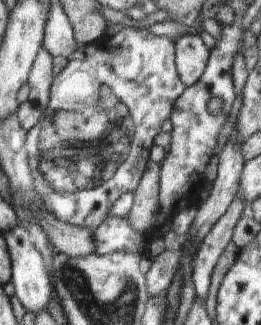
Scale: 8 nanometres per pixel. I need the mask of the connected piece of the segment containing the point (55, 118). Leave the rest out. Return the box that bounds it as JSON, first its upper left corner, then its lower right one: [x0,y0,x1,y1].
[26,27,186,226]

